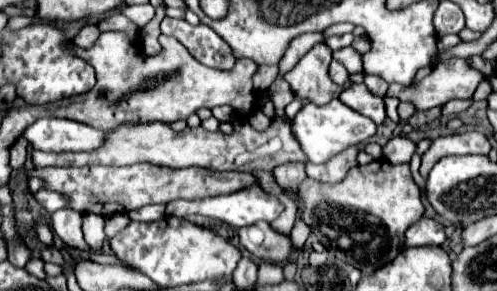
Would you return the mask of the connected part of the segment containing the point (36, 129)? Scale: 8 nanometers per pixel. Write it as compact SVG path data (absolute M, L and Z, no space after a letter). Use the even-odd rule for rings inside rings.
M39 119L23 133L23 137L37 151L79 153L99 149L103 145L103 133L105 131L71 119Z

